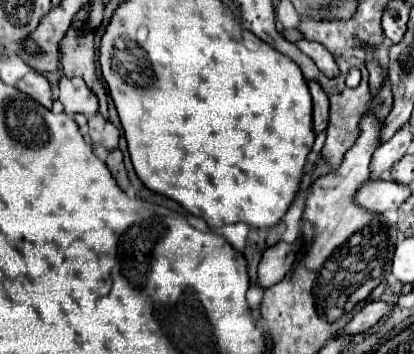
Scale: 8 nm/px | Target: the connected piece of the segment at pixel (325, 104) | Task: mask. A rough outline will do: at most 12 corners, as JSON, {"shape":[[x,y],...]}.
{"shape":[[309,82],[313,96],[315,132],[327,128],[329,100],[317,82]]}

